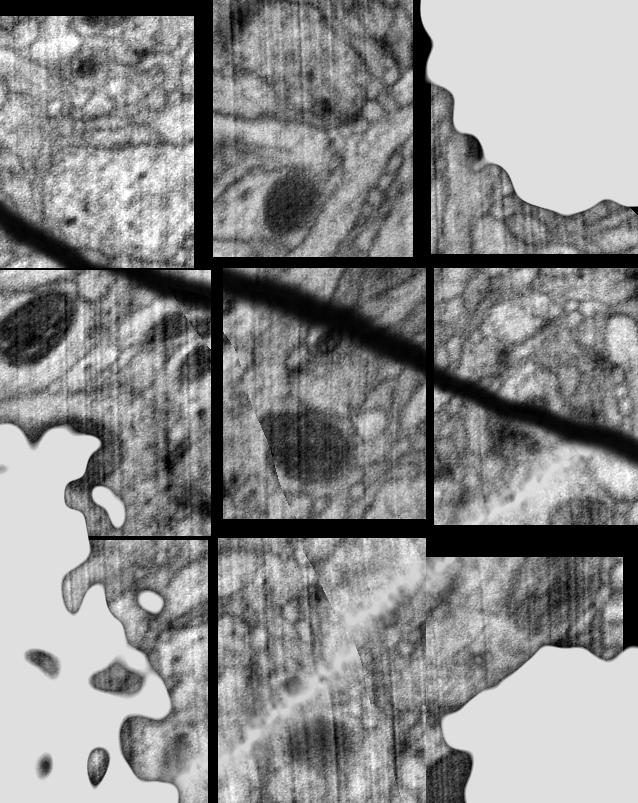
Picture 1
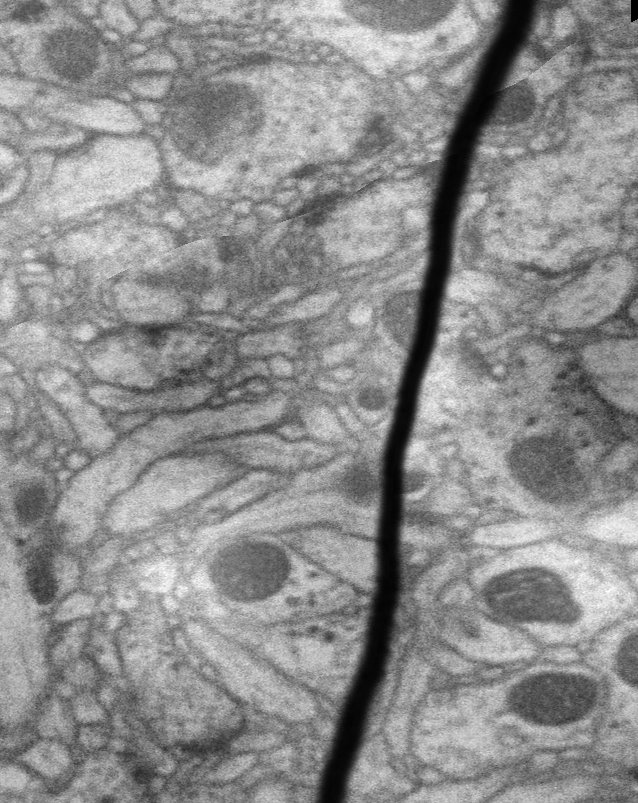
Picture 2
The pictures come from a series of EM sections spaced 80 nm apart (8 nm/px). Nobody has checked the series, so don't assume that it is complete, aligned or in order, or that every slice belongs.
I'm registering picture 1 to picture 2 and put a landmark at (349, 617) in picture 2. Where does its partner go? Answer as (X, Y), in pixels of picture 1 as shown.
(182, 238)

